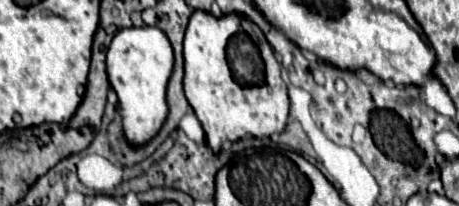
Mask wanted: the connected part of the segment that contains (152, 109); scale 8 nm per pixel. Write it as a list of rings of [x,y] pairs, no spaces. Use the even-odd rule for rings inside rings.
[[[128,27],[128,29],[120,29],[116,33],[116,41],[110,43],[108,47],[108,55],[106,55],[106,67],[108,67],[108,79],[112,89],[118,95],[118,105],[124,117],[124,135],[126,141],[132,147],[142,147],[146,143],[150,143],[158,131],[162,129],[162,125],[168,119],[168,101],[166,101],[166,87],[168,81],[172,77],[172,69],[174,69],[174,51],[170,41],[166,39],[166,33],[158,27]]]

